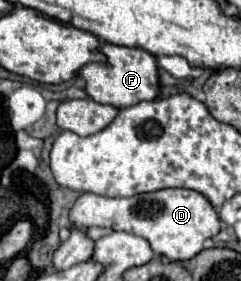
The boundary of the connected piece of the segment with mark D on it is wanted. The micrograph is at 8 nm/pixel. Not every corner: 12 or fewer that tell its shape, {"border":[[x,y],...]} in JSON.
{"border":[[191,189],[129,199],[81,193],[75,227],[109,227],[187,261],[215,237],[213,205]]}

